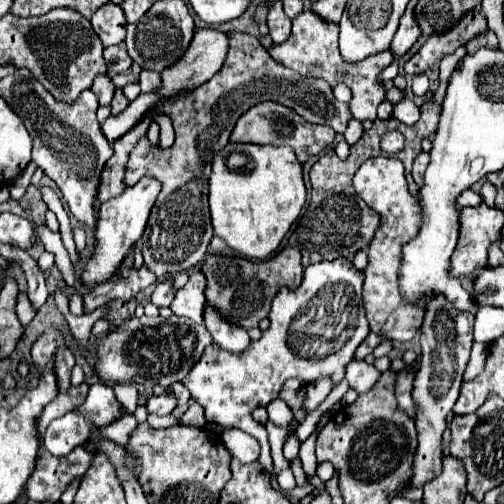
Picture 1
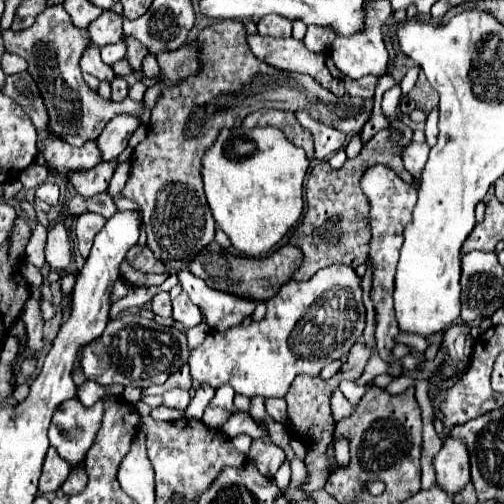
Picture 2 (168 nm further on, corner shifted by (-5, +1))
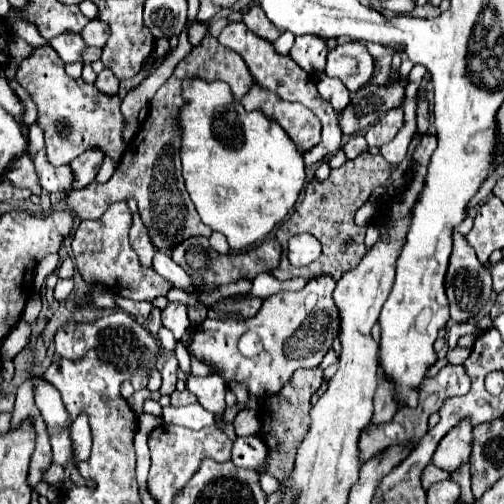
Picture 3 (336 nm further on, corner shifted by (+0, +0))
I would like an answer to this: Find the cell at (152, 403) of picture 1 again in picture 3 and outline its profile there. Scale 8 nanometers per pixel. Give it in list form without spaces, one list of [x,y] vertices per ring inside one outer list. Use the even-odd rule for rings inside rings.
[[[183,390],[183,392],[173,392],[171,394],[171,406],[185,406],[185,404],[193,404],[197,402],[197,398],[189,392],[189,390]]]

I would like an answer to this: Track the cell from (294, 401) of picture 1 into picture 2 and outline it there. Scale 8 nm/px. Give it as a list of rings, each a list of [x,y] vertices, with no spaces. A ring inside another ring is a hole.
[[[298,375],[290,387],[290,391],[286,393],[286,405],[288,405],[288,427],[290,427],[290,435],[300,437],[306,443],[306,457],[304,457],[304,465],[308,469],[308,477],[304,481],[304,485],[300,485],[302,491],[312,493],[318,489],[324,489],[326,481],[328,481],[328,443],[332,441],[334,435],[334,419],[330,417],[330,393],[338,387],[340,379],[332,377],[328,381],[324,381],[322,377],[312,377],[312,375]]]

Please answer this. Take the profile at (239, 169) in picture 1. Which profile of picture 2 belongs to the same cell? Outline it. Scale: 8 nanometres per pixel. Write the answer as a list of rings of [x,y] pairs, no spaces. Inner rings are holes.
[[[232,127],[232,129],[220,129],[218,139],[212,143],[212,147],[206,149],[202,157],[202,181],[204,181],[204,195],[208,199],[210,211],[214,215],[214,221],[218,227],[230,237],[232,245],[248,255],[248,257],[260,257],[268,253],[298,221],[304,201],[302,201],[302,183],[304,175],[308,171],[308,157],[304,149],[290,143],[284,133],[276,127],[254,127],[244,129]]]

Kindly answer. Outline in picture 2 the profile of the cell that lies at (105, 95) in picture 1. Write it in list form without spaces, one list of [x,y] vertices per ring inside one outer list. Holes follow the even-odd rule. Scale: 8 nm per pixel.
[[[92,43],[80,57],[80,69],[98,77],[98,81],[112,81],[112,77],[114,77],[112,67],[100,59],[100,47],[96,47]]]

